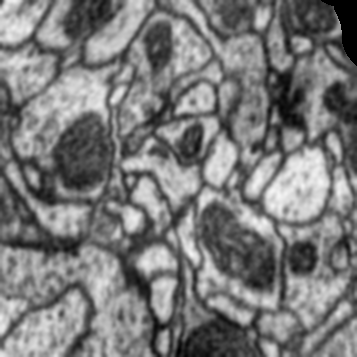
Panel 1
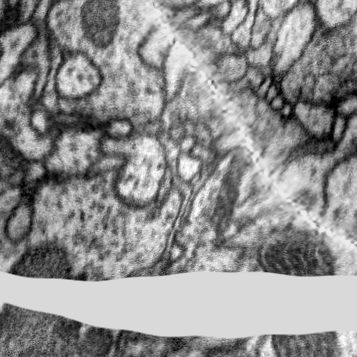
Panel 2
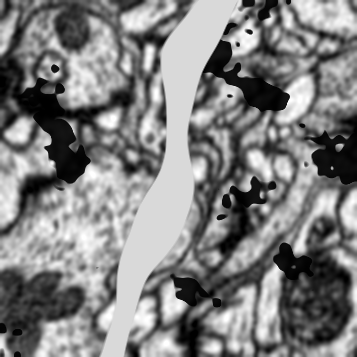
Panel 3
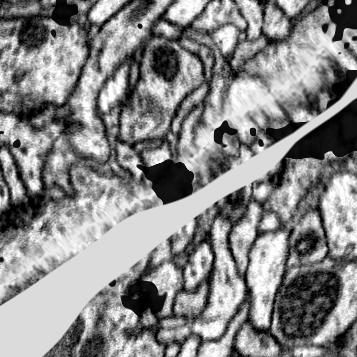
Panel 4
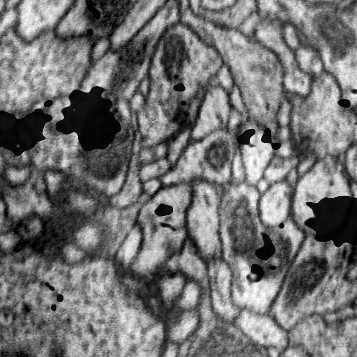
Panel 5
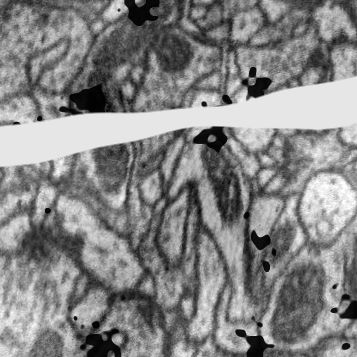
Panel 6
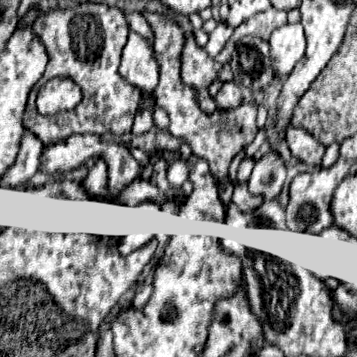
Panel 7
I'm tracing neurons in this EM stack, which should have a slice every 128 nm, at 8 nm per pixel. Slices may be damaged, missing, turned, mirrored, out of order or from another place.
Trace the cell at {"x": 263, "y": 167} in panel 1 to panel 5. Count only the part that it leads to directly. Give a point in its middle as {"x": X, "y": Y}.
{"x": 275, "y": 204}

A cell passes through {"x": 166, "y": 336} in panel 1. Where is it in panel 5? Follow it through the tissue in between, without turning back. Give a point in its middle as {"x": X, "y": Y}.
{"x": 169, "y": 355}

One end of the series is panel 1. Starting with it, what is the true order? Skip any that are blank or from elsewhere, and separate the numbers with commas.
1, 5, 6, 4, 3, 2, 7

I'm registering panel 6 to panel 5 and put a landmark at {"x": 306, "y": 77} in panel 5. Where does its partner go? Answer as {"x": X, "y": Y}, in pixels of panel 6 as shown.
{"x": 305, "y": 49}

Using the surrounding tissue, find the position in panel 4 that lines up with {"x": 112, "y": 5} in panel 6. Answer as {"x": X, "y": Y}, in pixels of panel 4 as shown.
{"x": 95, "y": 6}

